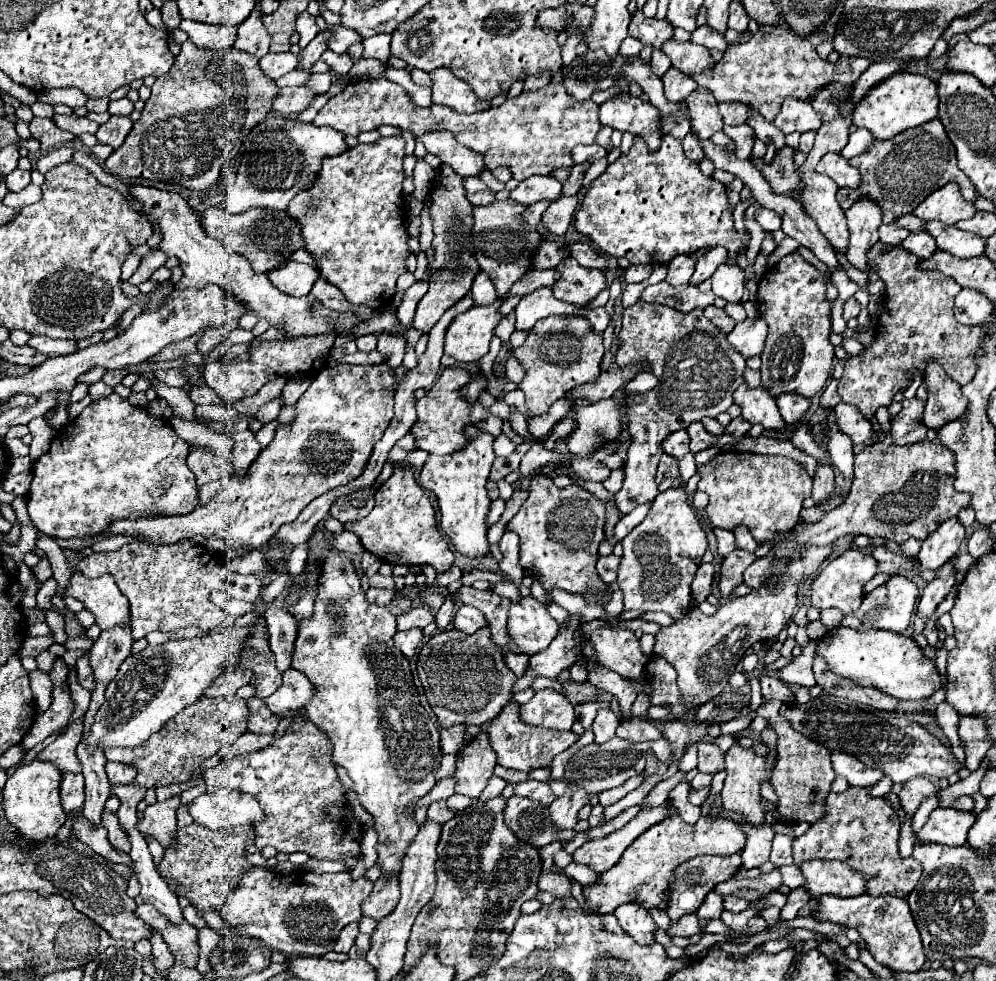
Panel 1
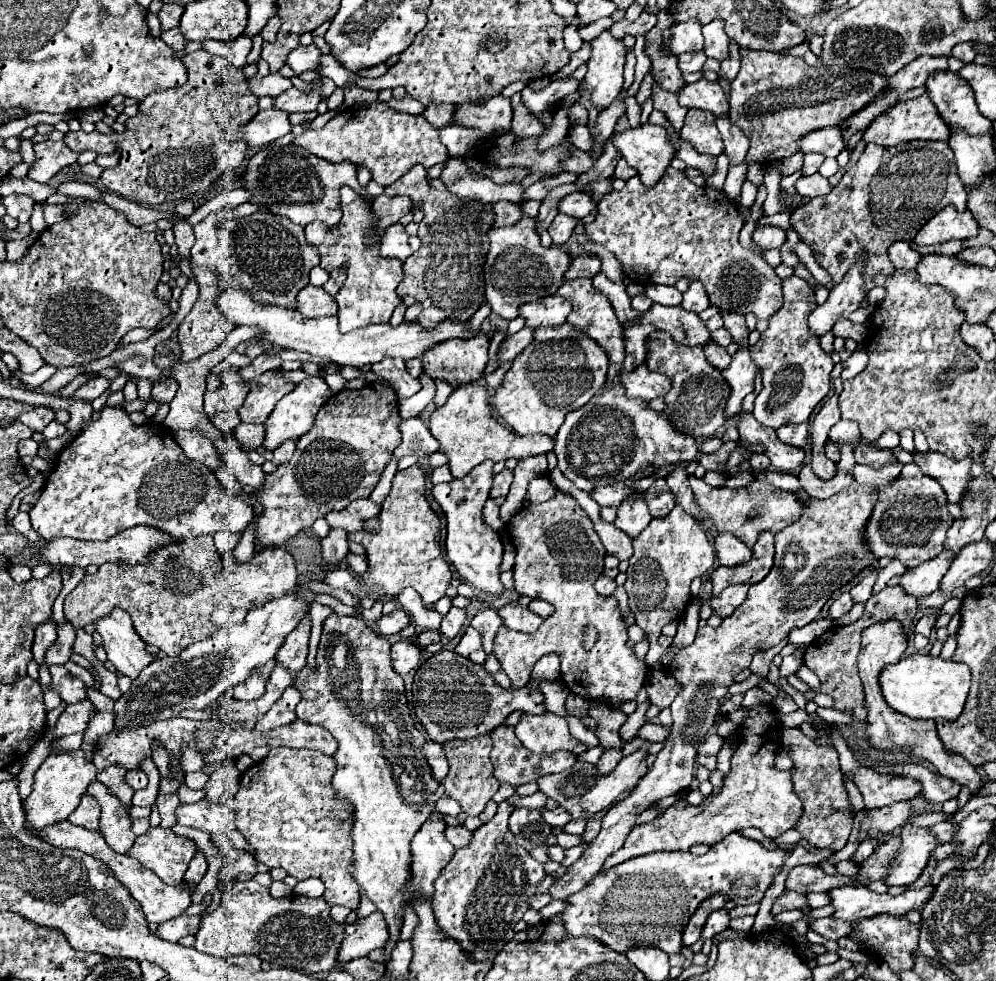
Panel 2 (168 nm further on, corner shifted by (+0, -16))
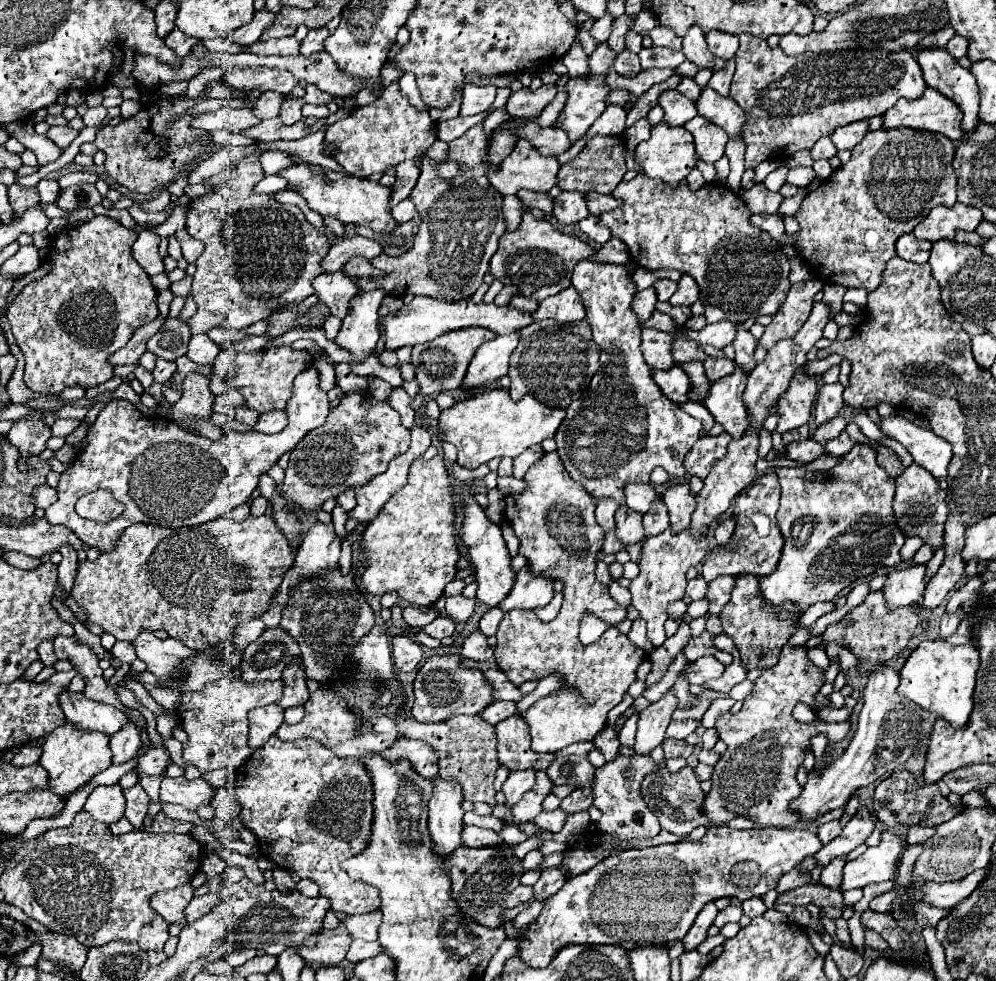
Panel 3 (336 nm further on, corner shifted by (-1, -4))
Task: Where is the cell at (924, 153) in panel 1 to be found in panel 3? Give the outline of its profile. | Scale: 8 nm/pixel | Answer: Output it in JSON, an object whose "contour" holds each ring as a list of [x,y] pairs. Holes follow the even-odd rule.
{"contour":[[[913,128],[897,130],[875,130],[867,132],[861,144],[851,150],[851,160],[841,164],[817,190],[809,192],[799,212],[795,214],[801,230],[797,234],[785,234],[781,244],[799,248],[801,260],[811,268],[817,280],[827,284],[841,284],[845,288],[875,290],[881,280],[881,272],[895,256],[895,242],[901,234],[907,234],[919,224],[927,212],[935,206],[951,208],[957,202],[957,180],[951,168],[957,144],[951,144],[945,136],[933,132],[919,132]]]}

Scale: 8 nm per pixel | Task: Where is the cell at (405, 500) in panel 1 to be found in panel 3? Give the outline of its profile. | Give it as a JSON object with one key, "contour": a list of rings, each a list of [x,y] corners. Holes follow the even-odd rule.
{"contour":[[[437,454],[431,460],[415,460],[409,472],[409,482],[405,488],[401,488],[397,494],[391,496],[391,500],[379,510],[379,514],[369,522],[363,540],[361,540],[361,552],[363,558],[361,566],[365,566],[363,572],[363,588],[375,596],[383,596],[383,592],[395,590],[399,598],[407,600],[413,606],[429,606],[437,602],[437,598],[443,594],[443,588],[447,582],[451,582],[457,574],[457,560],[459,550],[455,542],[455,496],[449,482],[449,472],[445,466],[445,458]]]}

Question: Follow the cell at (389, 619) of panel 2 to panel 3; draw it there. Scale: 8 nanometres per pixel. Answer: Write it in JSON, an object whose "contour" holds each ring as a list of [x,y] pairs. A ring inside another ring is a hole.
{"contour":[[[407,606],[403,610],[403,620],[413,626],[413,628],[423,628],[427,624],[431,624],[437,616],[439,616],[439,608],[437,606],[427,606],[427,608],[421,608],[421,606]]]}

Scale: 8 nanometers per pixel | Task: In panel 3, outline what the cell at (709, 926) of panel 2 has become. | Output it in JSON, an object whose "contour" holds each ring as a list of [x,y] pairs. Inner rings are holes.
{"contour":[[[727,906],[725,910],[721,910],[721,912],[717,914],[715,926],[717,926],[717,928],[723,928],[723,926],[729,924],[729,922],[739,922],[741,916],[743,916],[741,908],[737,908],[737,906]]]}

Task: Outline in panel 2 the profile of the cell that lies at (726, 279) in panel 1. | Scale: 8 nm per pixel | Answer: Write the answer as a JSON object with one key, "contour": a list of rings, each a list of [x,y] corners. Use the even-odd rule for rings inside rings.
{"contour":[[[726,310],[726,312],[722,312],[722,318],[724,318],[724,326],[730,330],[734,342],[748,346],[748,332],[746,332],[748,328],[746,328],[744,314],[736,312],[736,310]]]}

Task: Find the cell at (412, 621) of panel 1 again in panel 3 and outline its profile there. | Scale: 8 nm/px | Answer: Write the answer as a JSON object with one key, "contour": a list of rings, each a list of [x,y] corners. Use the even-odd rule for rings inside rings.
{"contour":[[[439,616],[439,620],[433,620],[433,624],[425,626],[423,632],[429,634],[431,638],[443,640],[447,636],[453,636],[453,632],[455,632],[455,620],[451,620],[449,616],[447,618],[445,616]]]}

